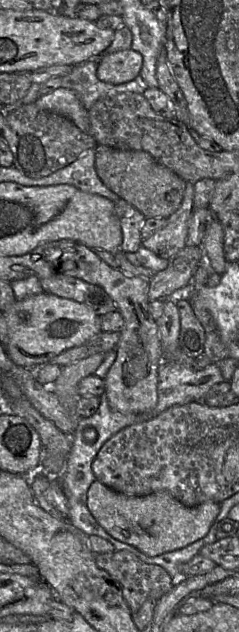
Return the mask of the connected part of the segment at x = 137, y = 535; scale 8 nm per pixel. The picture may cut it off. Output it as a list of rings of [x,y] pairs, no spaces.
[[[95,481],[88,489],[87,507],[97,523],[113,538],[153,557],[184,548],[205,537],[221,506],[206,502],[188,507],[166,491],[146,496],[127,496]]]

